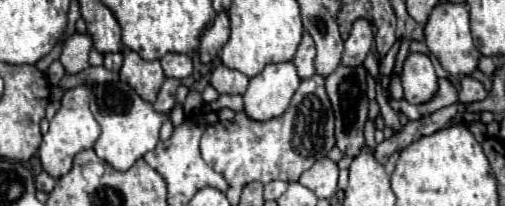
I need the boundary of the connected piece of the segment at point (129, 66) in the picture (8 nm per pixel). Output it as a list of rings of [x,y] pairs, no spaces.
[[[128,52],[124,56],[120,78],[126,80],[140,98],[152,104],[156,102],[156,96],[164,84],[164,72],[160,62],[158,60],[146,62],[136,52]]]

